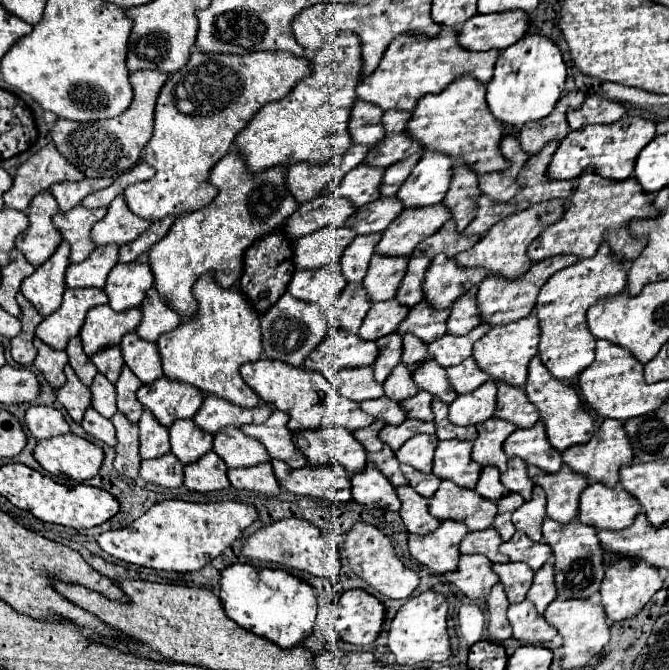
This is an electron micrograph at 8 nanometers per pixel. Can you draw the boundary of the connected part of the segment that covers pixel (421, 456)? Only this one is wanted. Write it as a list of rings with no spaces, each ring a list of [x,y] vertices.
[[[418,434],[416,438],[410,438],[410,442],[402,444],[402,448],[396,452],[396,458],[402,464],[410,464],[416,470],[422,470],[424,474],[430,474],[436,446],[438,446],[436,436]]]

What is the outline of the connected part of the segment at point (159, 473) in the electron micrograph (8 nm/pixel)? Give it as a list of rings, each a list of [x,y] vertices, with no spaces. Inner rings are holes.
[[[174,454],[144,460],[140,468],[140,478],[164,488],[180,488],[184,484],[184,466]]]

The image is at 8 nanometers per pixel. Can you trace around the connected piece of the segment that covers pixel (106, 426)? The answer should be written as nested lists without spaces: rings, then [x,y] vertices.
[[[94,408],[86,410],[86,416],[82,420],[82,428],[94,436],[96,440],[102,440],[108,446],[116,446],[116,436],[114,436],[114,426],[108,418],[98,414]]]

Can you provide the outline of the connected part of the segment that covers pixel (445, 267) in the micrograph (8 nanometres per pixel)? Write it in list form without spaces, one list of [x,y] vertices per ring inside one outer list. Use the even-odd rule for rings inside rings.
[[[438,254],[432,258],[422,282],[424,300],[432,310],[444,310],[472,286],[478,286],[484,278],[486,270],[466,270],[446,254]]]

